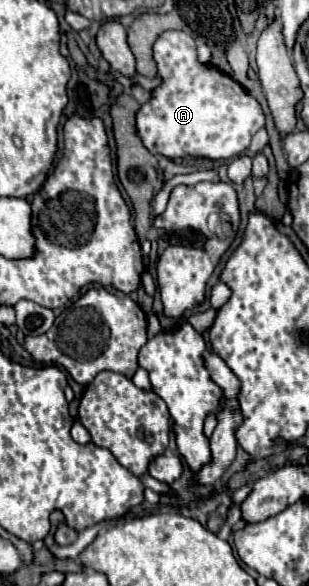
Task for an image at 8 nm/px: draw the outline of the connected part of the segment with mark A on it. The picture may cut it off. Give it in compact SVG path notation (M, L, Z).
M165 31L165 33L161 33L161 35L157 37L155 45L153 45L153 59L155 59L155 63L157 63L157 77L161 77L161 85L153 89L151 101L143 103L141 109L137 111L137 135L139 135L139 139L143 141L143 145L147 147L147 151L153 153L153 155L165 155L165 157L169 157L169 159L181 159L181 157L191 155L191 157L201 157L201 159L209 159L209 161L221 161L221 159L229 159L229 157L241 155L241 153L249 147L251 137L265 125L265 115L263 115L263 109L261 109L261 105L257 103L257 99L253 99L253 97L251 97L235 79L231 79L229 75L221 73L219 69L215 69L215 67L211 67L211 65L201 63L201 61L197 59L197 43L195 43L195 39L193 39L191 35L187 35L185 31Z

